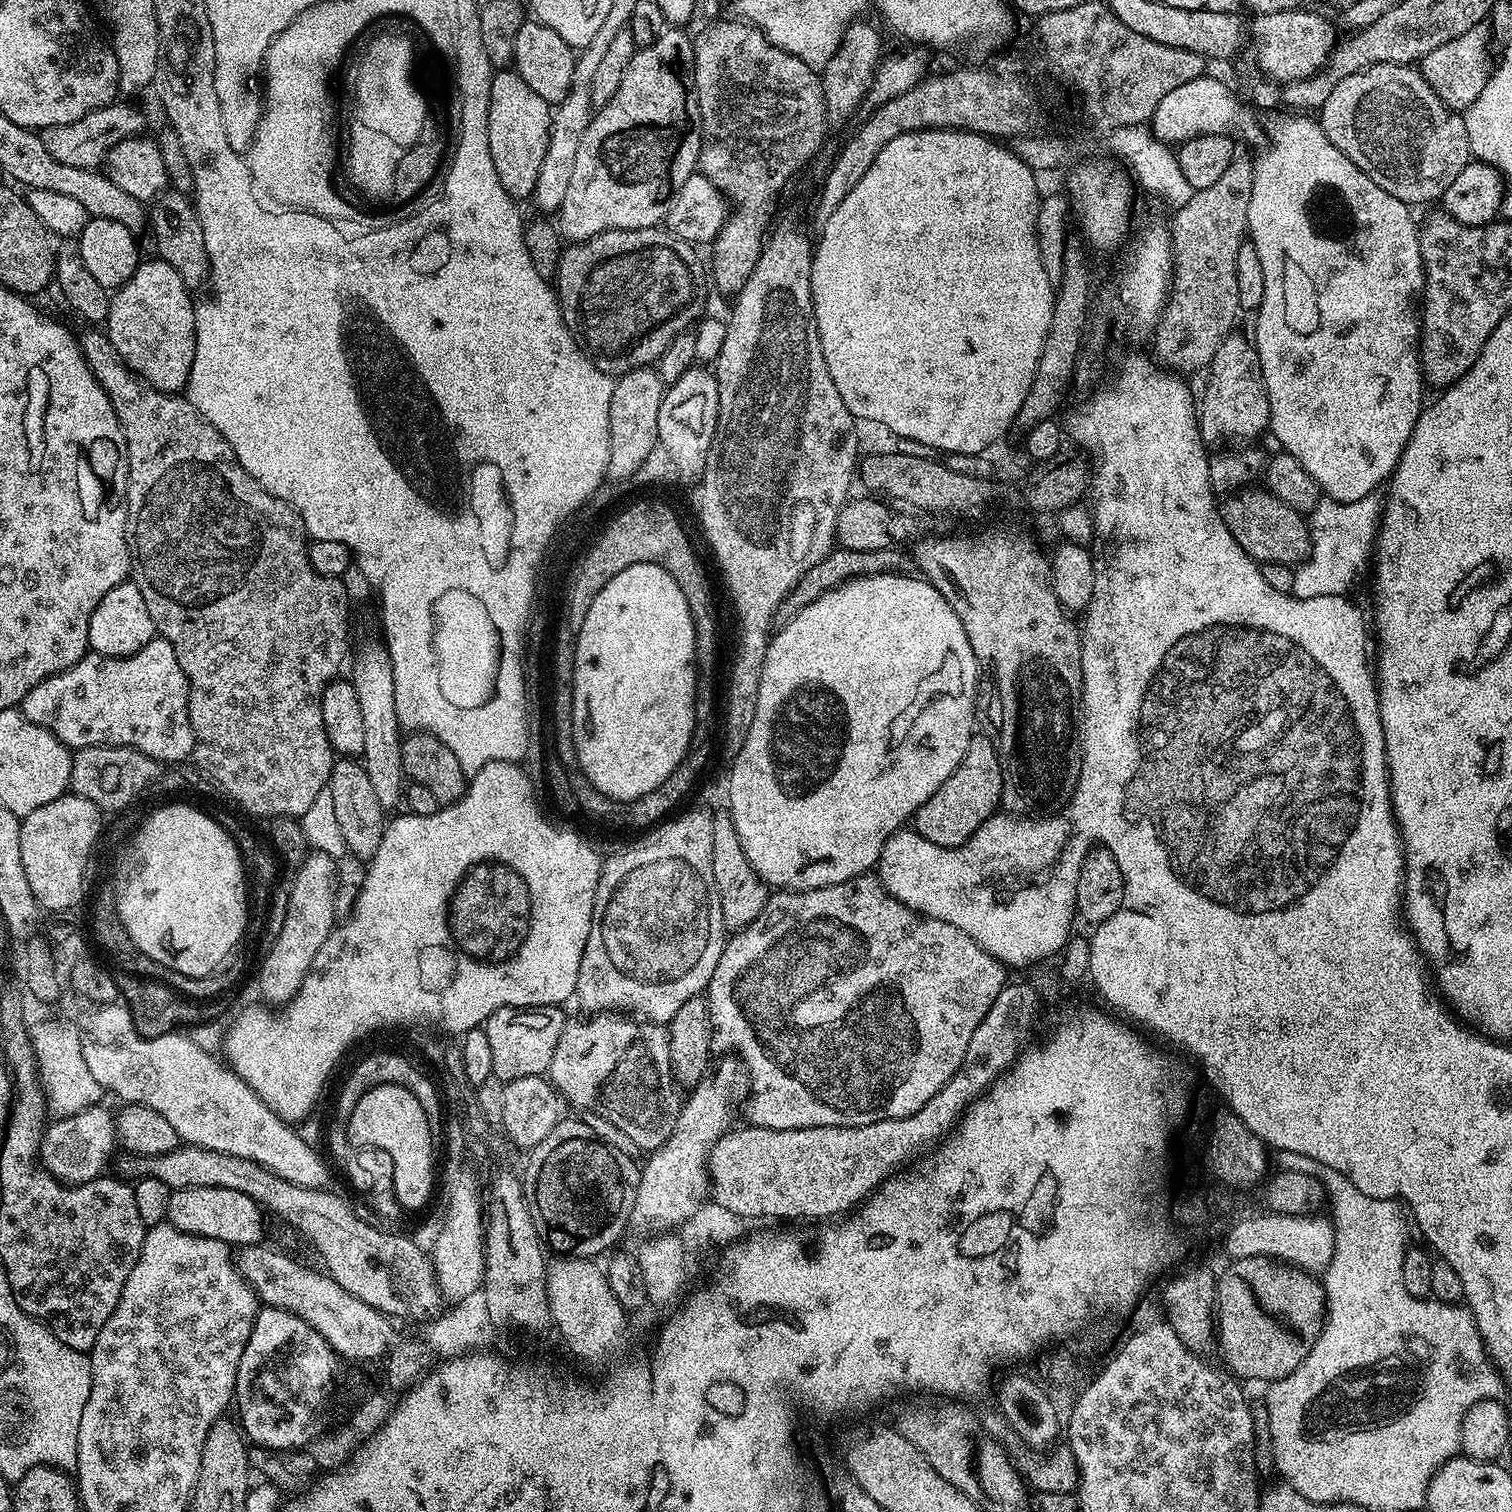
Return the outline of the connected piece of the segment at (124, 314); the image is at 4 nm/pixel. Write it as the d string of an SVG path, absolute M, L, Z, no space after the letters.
M159 258L145 259L121 288L111 293L108 302L106 335L112 349L119 354L124 365L136 373L144 383L160 392L179 393L188 383L196 353L196 308L193 293L184 285L178 270Z

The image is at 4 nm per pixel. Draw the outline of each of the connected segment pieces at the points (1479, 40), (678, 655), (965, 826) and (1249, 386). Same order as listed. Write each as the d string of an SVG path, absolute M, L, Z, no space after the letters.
M1487 27L1471 28L1466 30L1466 34L1458 34L1458 38L1438 46L1438 50L1430 50L1430 54L1426 54L1424 59L1419 61L1418 70L1424 76L1424 81L1453 112L1467 112L1478 94L1482 94L1489 76L1494 71L1494 56L1492 60L1488 53L1488 34L1490 35L1490 32Z
M635 564L622 574L610 578L602 590L598 590L598 598L586 610L586 618L575 633L574 643L574 674L572 675L572 733L574 734L574 746L576 747L576 763L585 778L594 785L602 794L606 794L615 800L633 800L642 798L642 794L650 794L654 786L662 786L666 778L682 762L690 746L692 731L695 730L695 702L696 689L698 687L698 673L696 663L696 632L695 618L692 617L691 607L686 602L686 592L683 592L674 582L674 578L666 569L657 564Z
M983 734L973 735L958 770L954 770L954 774L950 774L950 778L946 778L946 782L942 782L942 786L938 786L931 798L916 811L914 831L934 842L934 846L961 848L1001 807L1003 789L1002 766L994 742Z
M1229 334L1218 346L1212 363L1206 368L1208 381L1204 397L1198 400L1200 437L1205 445L1213 446L1219 440L1256 440L1269 431L1270 398L1262 378L1262 366L1255 347L1244 336Z

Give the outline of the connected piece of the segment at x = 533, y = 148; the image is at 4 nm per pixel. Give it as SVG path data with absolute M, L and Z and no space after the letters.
M500 70L493 75L490 86L490 158L494 158L494 170L498 170L498 178L504 189L514 198L531 197L538 182L542 160L546 156L547 144L550 142L553 109L545 100L538 98L526 82L514 70Z

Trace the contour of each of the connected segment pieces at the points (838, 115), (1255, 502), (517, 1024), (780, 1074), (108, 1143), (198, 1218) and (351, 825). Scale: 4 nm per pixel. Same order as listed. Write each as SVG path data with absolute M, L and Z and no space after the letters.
M854 22L844 32L842 42L822 69L820 81L824 87L824 105L828 111L829 125L836 126L843 120L857 115L864 95L871 86L872 76L882 60L880 54L880 32L872 24Z
M1248 486L1229 495L1225 499L1229 500L1219 505L1220 515L1224 517L1224 524L1230 534L1236 539L1238 546L1246 550L1248 557L1260 564L1303 564L1312 549L1307 519L1263 487L1254 487Z
M560 1006L494 1010L494 1014L490 1014L490 1018L482 1025L486 1030L486 1038L490 1041L490 1051L494 1061L492 1075L505 1082L516 1078L544 1076L554 1058L558 1038L562 1038L566 1019L564 1010Z
M858 874L852 880L809 892L773 891L755 922L739 929L733 936L736 937L725 943L722 958L718 958L718 966L708 983L706 1016L712 1021L712 1048L724 1052L720 1054L735 1054L748 1072L750 1102L752 1100L748 1116L758 1128L862 1128L879 1120L906 1118L922 1110L926 1102L950 1082L958 1066L962 1066L966 1046L970 1046L978 1022L986 1018L986 1010L994 1006L1006 983L1005 969L1000 961L982 950L970 934L962 934L962 930L950 926L950 922L938 922L910 911L905 904L895 900L872 874Z
M104 1106L87 1108L73 1116L66 1116L55 1121L57 1124L47 1129L42 1145L42 1163L48 1169L48 1173L59 1180L61 1184L85 1184L95 1180L98 1176L105 1175L104 1168L113 1159L112 1151L118 1148L116 1135L116 1116L108 1113Z
M194 1186L177 1188L173 1191L168 1207L167 1223L173 1224L183 1232L221 1240L229 1246L249 1246L259 1245L265 1239L263 1215L265 1216L265 1213L261 1206L238 1190Z
M356 758L337 759L332 765L327 791L332 792L331 819L338 822L338 830L342 830L342 838L346 842L348 852L361 862L371 860L378 850L380 839L384 836L386 810L374 795L374 785L371 784L370 774L366 774L363 763Z

